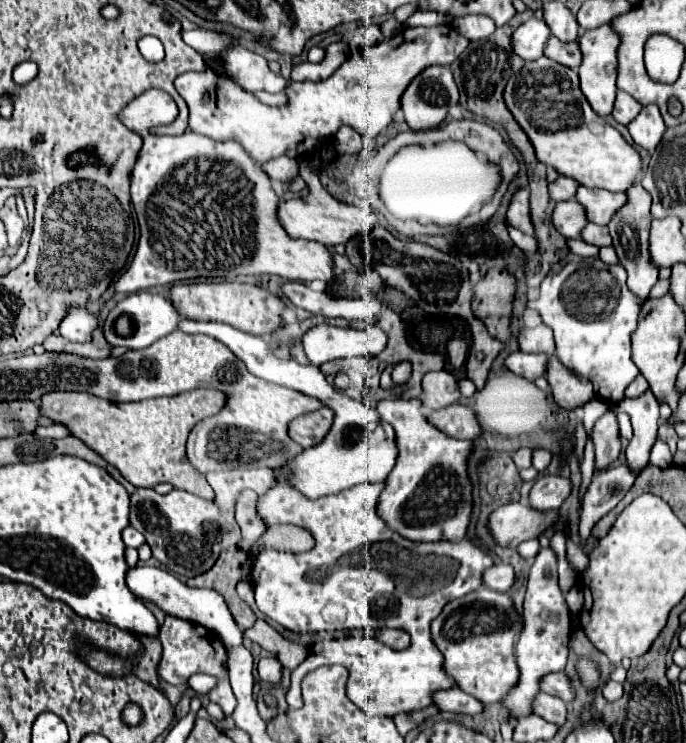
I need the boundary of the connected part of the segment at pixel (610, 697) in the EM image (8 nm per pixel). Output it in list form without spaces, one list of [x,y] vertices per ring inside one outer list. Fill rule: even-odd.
[[[609,681],[609,683],[603,687],[603,697],[605,697],[607,701],[617,701],[621,695],[623,695],[623,683]]]

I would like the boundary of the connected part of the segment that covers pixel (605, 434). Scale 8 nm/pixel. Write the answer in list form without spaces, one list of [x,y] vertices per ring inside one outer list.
[[[605,411],[603,417],[597,419],[591,431],[591,441],[595,449],[594,471],[607,471],[611,463],[615,463],[621,455],[621,439],[619,439],[619,425],[615,411]]]

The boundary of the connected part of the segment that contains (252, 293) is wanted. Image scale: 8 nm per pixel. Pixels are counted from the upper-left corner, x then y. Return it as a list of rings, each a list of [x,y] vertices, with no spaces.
[[[185,283],[173,285],[167,293],[177,313],[193,321],[219,321],[251,335],[269,335],[281,325],[283,301],[267,289],[245,283]]]

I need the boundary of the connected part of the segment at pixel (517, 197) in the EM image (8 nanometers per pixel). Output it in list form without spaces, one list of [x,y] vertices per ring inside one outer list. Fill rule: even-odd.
[[[517,189],[511,197],[511,203],[509,203],[509,209],[507,209],[507,221],[527,233],[527,235],[533,235],[533,229],[531,229],[531,221],[529,221],[529,205],[527,205],[527,197],[529,197],[529,189]]]

